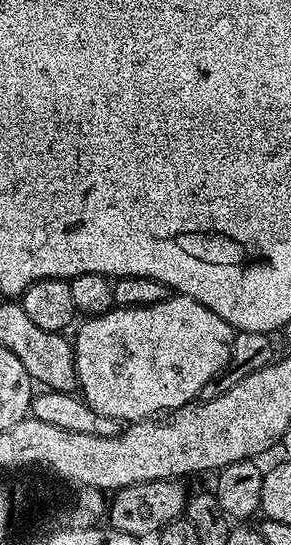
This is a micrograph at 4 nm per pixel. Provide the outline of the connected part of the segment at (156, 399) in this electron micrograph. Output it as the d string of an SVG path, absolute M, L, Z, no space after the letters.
M173 295L161 303L153 303L149 307L116 307L96 317L80 320L78 325L74 330L74 333L76 332L75 337L73 336L73 344L75 346L75 380L78 392L83 400L89 403L89 407L93 407L93 411L97 411L101 415L109 415L113 419L124 423L146 421L156 415L166 413L169 409L176 409L182 405L191 404L206 390L207 384L215 378L217 371L221 371L225 367L227 360L231 358L231 338L233 336L231 326L225 323L225 319L221 319L213 311L209 311L209 307L197 303L192 297Z

